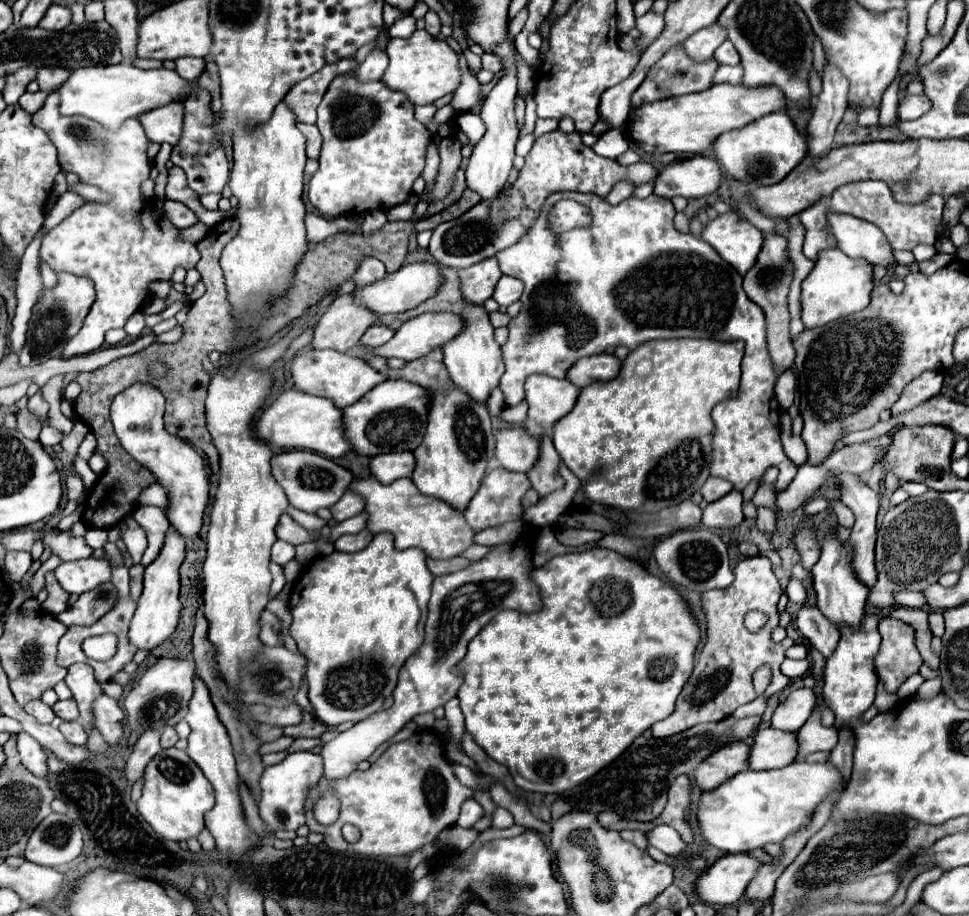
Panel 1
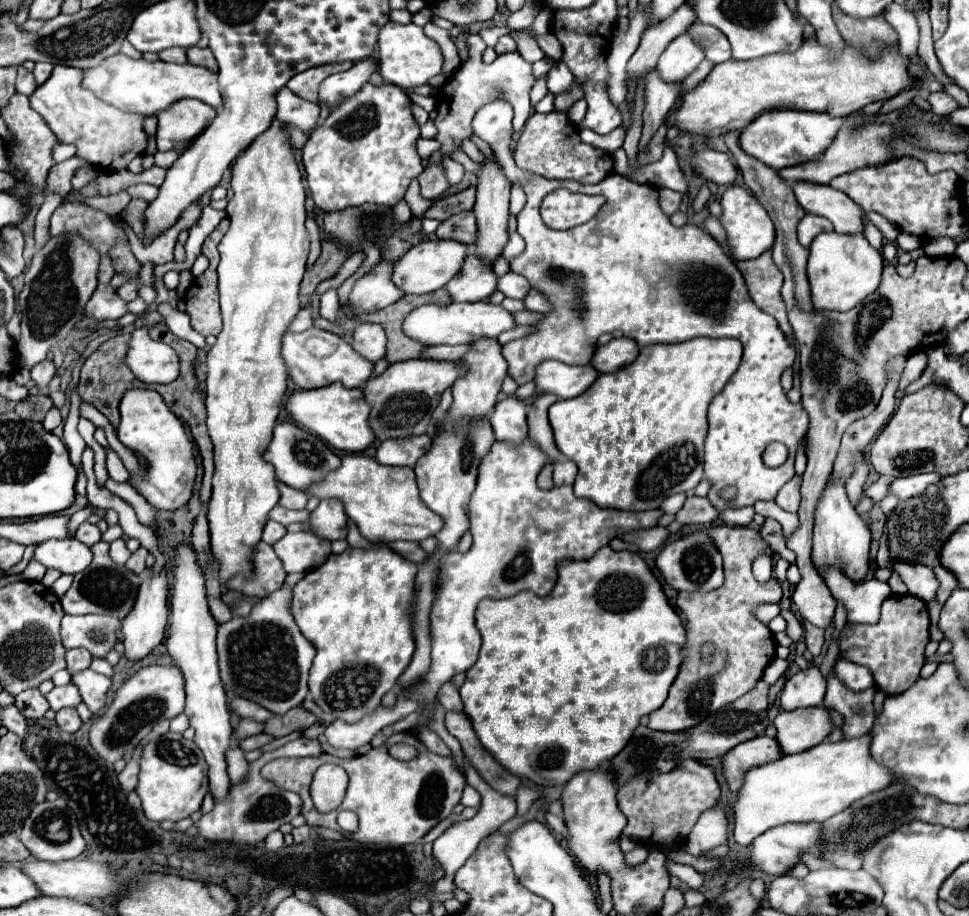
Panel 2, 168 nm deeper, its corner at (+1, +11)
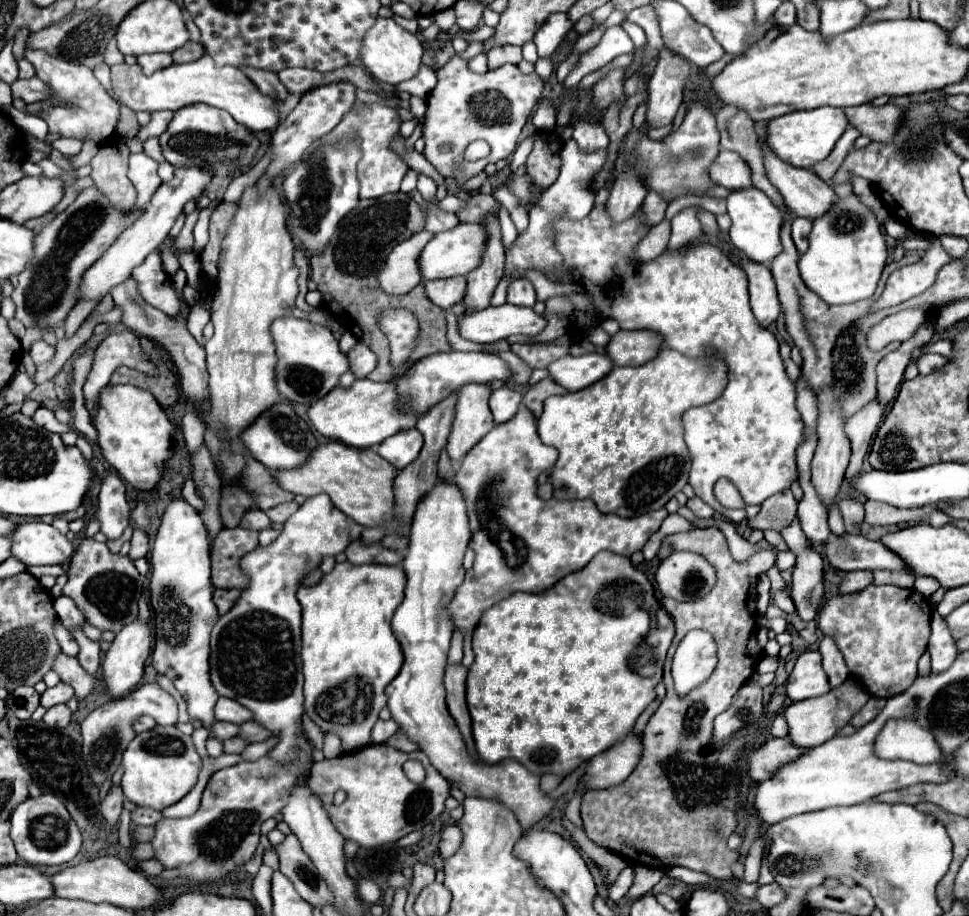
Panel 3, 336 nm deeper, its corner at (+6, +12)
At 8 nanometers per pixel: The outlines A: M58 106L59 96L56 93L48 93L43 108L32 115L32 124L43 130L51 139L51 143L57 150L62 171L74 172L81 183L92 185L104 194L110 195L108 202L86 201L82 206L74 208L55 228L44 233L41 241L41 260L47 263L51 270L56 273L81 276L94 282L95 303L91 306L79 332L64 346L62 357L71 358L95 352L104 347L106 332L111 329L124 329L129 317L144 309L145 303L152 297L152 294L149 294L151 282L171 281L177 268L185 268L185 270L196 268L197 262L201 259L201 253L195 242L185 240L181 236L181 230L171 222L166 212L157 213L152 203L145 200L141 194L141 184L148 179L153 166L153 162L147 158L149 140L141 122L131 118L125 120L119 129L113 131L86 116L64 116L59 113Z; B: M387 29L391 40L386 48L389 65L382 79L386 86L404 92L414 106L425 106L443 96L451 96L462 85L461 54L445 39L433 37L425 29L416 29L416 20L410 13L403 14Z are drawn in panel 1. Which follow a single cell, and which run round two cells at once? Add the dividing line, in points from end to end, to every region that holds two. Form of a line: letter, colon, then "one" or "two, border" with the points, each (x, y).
A: one
B: two, border (416, 29), (408, 37), (391, 38)

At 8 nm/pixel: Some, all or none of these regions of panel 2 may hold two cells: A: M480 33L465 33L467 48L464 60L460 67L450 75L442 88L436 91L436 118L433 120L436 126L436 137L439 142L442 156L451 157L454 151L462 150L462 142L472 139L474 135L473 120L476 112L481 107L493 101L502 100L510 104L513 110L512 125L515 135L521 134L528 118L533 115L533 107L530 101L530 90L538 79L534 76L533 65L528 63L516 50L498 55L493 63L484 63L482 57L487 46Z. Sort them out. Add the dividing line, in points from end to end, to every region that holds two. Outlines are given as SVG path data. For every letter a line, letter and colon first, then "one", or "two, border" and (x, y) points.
A: one

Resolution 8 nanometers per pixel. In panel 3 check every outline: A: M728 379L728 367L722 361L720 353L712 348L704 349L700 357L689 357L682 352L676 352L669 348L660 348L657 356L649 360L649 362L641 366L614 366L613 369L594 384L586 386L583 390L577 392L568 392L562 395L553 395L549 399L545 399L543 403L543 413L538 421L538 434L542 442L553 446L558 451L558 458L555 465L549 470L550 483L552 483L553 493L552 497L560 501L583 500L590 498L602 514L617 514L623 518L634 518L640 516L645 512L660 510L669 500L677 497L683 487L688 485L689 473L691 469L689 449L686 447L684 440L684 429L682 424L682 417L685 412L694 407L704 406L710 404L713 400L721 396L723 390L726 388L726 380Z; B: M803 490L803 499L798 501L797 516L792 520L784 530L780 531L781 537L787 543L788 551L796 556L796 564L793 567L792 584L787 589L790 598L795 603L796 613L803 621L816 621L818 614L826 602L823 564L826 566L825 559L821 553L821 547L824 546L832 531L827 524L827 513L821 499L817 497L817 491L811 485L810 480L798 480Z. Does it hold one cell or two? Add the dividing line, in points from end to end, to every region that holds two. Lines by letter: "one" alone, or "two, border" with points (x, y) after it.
A: one
B: two, border (797, 516), (801, 530), (809, 542), (820, 550)

